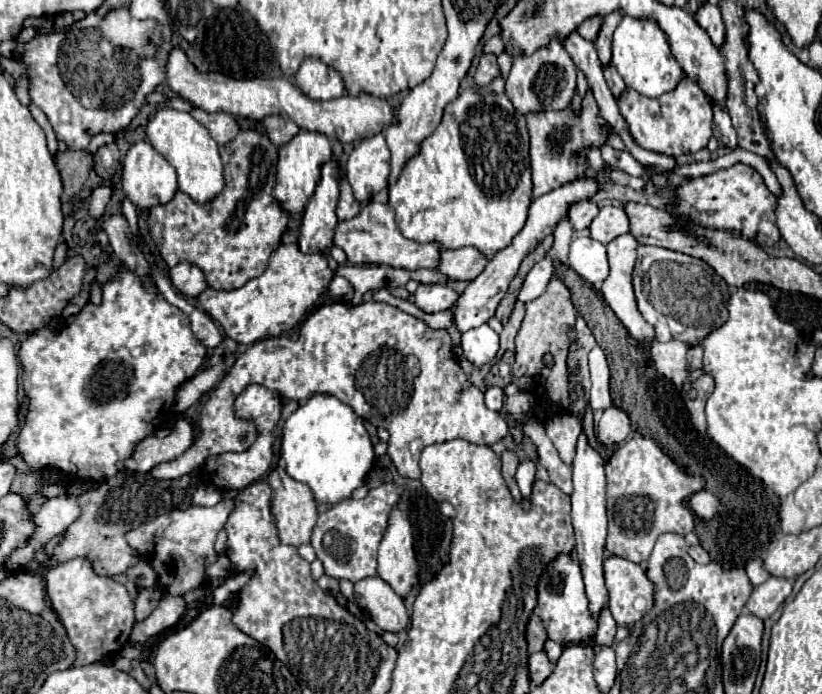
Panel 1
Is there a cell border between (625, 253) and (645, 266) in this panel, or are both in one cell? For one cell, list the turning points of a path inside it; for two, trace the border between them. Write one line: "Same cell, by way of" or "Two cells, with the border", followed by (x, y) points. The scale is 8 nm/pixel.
Two cells, with the border (639, 244), (633, 270), (633, 286), (639, 312), (644, 316), (647, 324), (650, 324), (651, 328), (655, 329), (657, 342)

